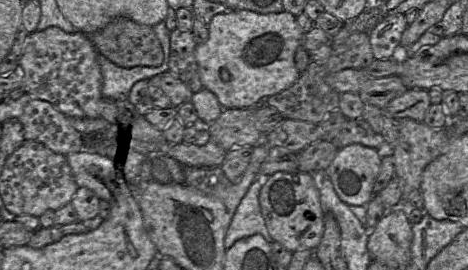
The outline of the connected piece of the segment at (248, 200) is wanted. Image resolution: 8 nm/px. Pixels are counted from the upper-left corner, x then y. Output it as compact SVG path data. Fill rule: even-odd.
M258 176L239 203L224 238L226 250L237 240L254 234L262 235L271 243L272 239L265 225L259 204L259 193L264 184L264 178L267 177Z

